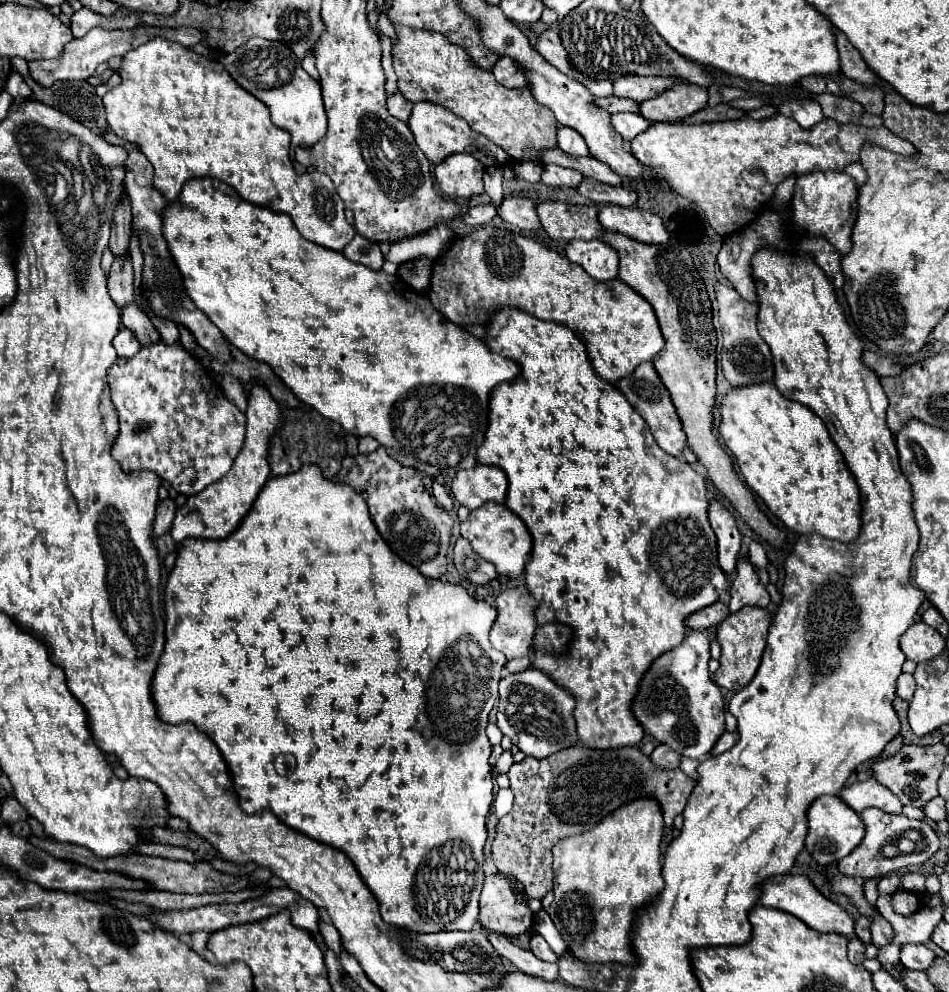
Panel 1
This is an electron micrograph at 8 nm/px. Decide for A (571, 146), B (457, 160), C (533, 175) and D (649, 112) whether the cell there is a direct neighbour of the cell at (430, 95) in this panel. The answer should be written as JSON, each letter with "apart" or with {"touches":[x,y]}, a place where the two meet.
{"A":{"touches":[556,135]},"B":"apart","C":{"touches":[527,161]},"D":"apart"}

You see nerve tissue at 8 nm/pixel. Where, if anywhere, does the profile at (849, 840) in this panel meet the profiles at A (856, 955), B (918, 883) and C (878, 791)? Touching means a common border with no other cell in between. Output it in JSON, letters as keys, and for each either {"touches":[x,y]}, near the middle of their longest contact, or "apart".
{"A":"apart","B":"apart","C":{"touches":[848,804]}}

